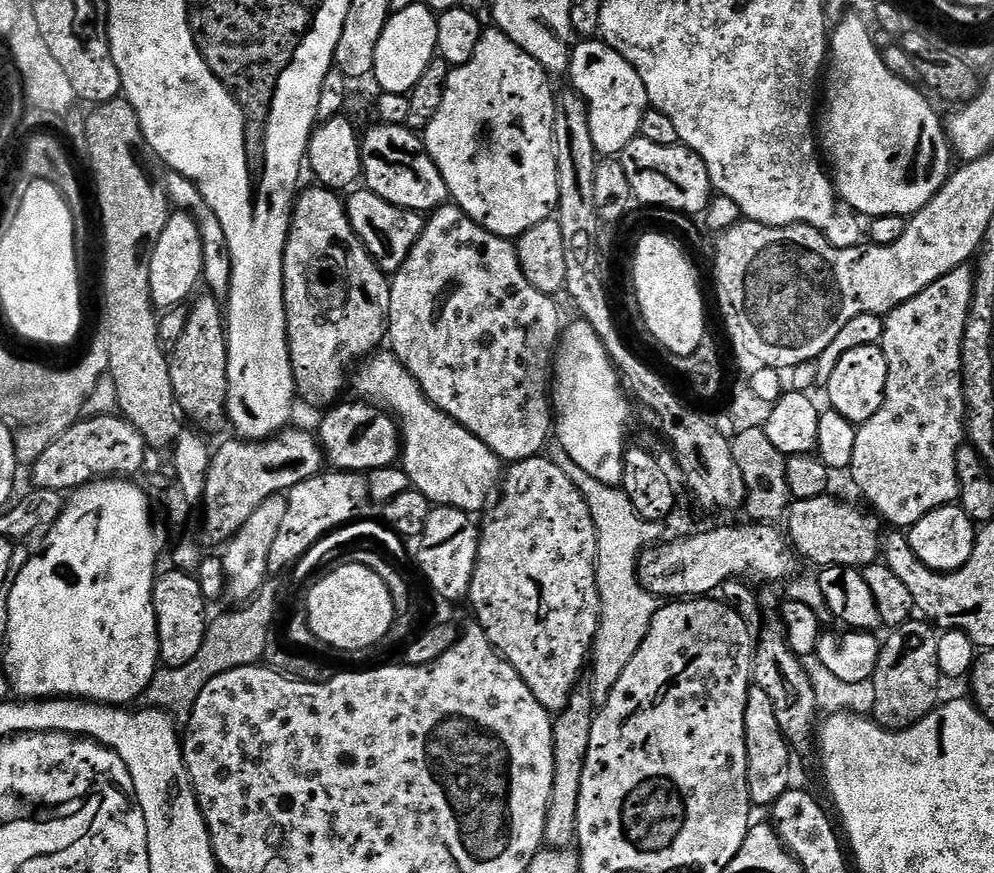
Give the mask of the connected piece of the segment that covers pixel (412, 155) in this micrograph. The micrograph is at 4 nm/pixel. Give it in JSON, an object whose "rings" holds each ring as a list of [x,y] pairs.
{"rings":[[[373,123],[373,128],[363,133],[360,149],[364,159],[362,177],[367,191],[386,198],[394,206],[402,206],[411,212],[431,214],[449,203],[448,187],[423,139],[407,126],[390,126]]]}

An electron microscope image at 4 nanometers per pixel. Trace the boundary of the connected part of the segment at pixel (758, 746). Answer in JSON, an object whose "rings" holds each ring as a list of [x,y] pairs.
{"rings":[[[755,686],[748,689],[748,702],[746,706],[746,748],[748,750],[748,789],[753,805],[757,809],[771,809],[772,805],[786,794],[788,789],[793,787],[792,780],[792,756],[793,749],[788,740],[782,734],[782,726],[778,726],[778,714],[774,714],[774,702],[770,702],[770,694],[766,690]]]}

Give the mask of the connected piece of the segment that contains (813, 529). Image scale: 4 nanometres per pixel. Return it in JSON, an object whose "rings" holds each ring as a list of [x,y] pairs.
{"rings":[[[829,494],[818,498],[802,498],[792,500],[791,507],[787,511],[787,531],[790,533],[790,543],[801,557],[804,556],[812,564],[817,564],[817,569],[833,568],[858,568],[863,570],[869,564],[875,564],[882,556],[882,531],[880,532],[881,521],[871,511],[863,512],[844,500],[835,500],[835,495]]]}

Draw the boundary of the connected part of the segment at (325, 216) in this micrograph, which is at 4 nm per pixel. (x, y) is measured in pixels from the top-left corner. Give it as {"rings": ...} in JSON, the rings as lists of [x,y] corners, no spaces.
{"rings":[[[311,186],[299,193],[294,201],[292,210],[292,226],[288,229],[288,241],[284,251],[284,309],[286,310],[286,322],[288,323],[288,349],[290,350],[290,362],[292,373],[296,379],[296,391],[301,401],[308,404],[324,404],[332,406],[341,399],[340,391],[346,388],[350,380],[350,368],[348,364],[355,365],[365,358],[373,355],[385,343],[388,334],[388,315],[390,314],[390,290],[392,289],[389,277],[382,269],[372,261],[372,256],[366,250],[360,235],[354,230],[354,226],[348,217],[348,210],[343,199],[339,200],[333,189],[323,186]]]}

